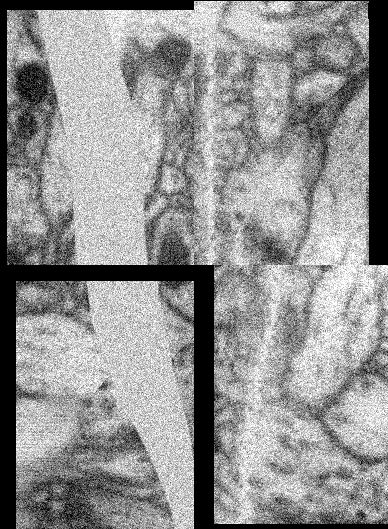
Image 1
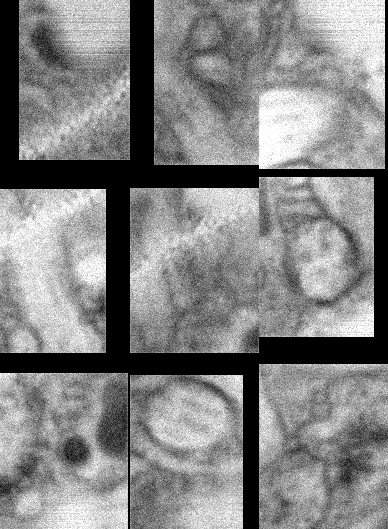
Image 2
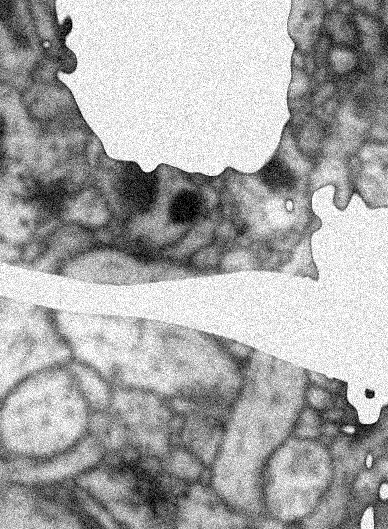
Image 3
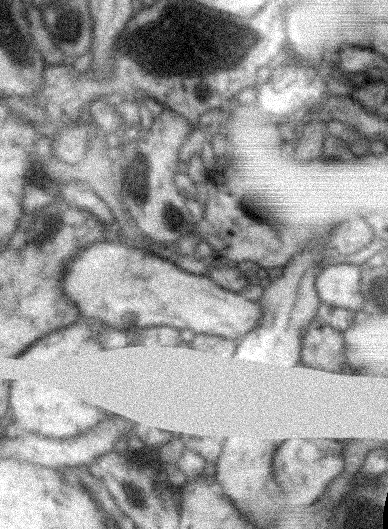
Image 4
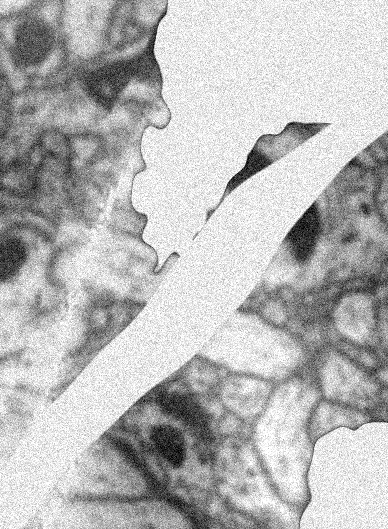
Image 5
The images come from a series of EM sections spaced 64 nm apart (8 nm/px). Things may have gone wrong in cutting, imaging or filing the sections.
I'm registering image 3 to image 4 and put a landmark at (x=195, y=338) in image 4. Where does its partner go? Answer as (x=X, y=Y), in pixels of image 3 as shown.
(x=183, y=413)

